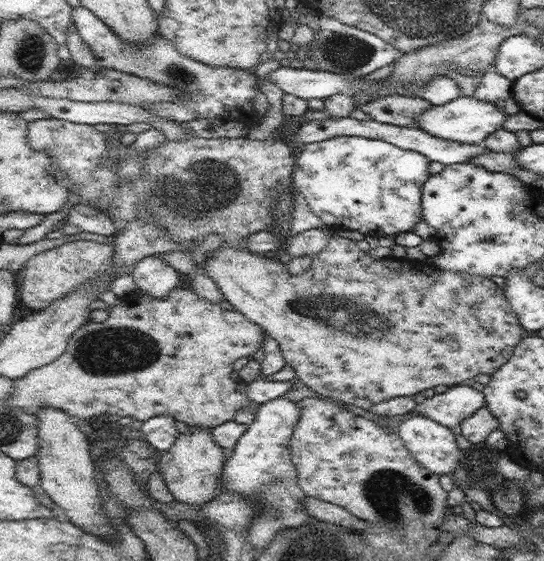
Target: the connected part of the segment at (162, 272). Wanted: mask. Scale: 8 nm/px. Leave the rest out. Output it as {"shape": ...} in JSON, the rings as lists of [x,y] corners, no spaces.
{"shape":[[[163,254],[147,256],[131,266],[131,276],[135,282],[135,294],[149,294],[155,298],[167,298],[179,282],[179,272],[163,260]]]}

